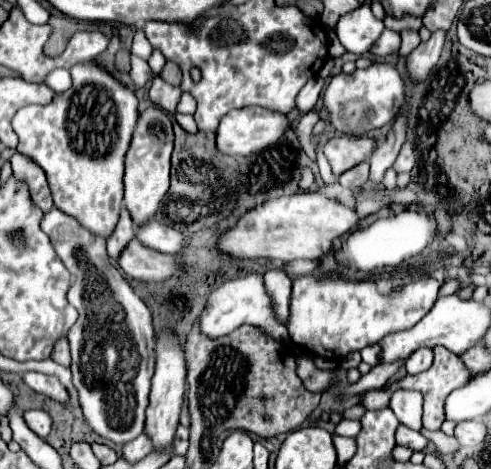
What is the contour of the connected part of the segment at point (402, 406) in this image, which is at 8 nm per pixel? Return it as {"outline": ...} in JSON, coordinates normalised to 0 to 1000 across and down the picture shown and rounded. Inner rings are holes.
{"outline":[[[807,829],[794,851],[794,872],[811,898],[835,915],[859,915],[859,838],[835,829]]]}

